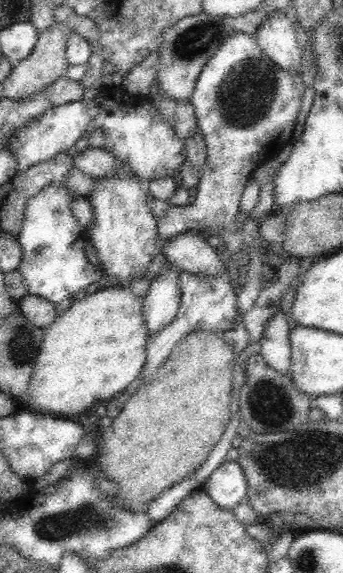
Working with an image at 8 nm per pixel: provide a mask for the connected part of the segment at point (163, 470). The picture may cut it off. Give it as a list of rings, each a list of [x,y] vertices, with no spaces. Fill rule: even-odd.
[[[191,332],[179,340],[166,362],[158,368],[157,376],[148,384],[142,384],[140,390],[130,396],[124,410],[112,420],[112,426],[104,430],[104,442],[100,443],[102,452],[98,456],[102,472],[98,473],[112,481],[116,489],[113,498],[124,508],[136,511],[142,506],[147,507],[164,490],[190,477],[206,462],[233,416],[230,407],[234,358],[233,346],[224,341],[224,333]]]

